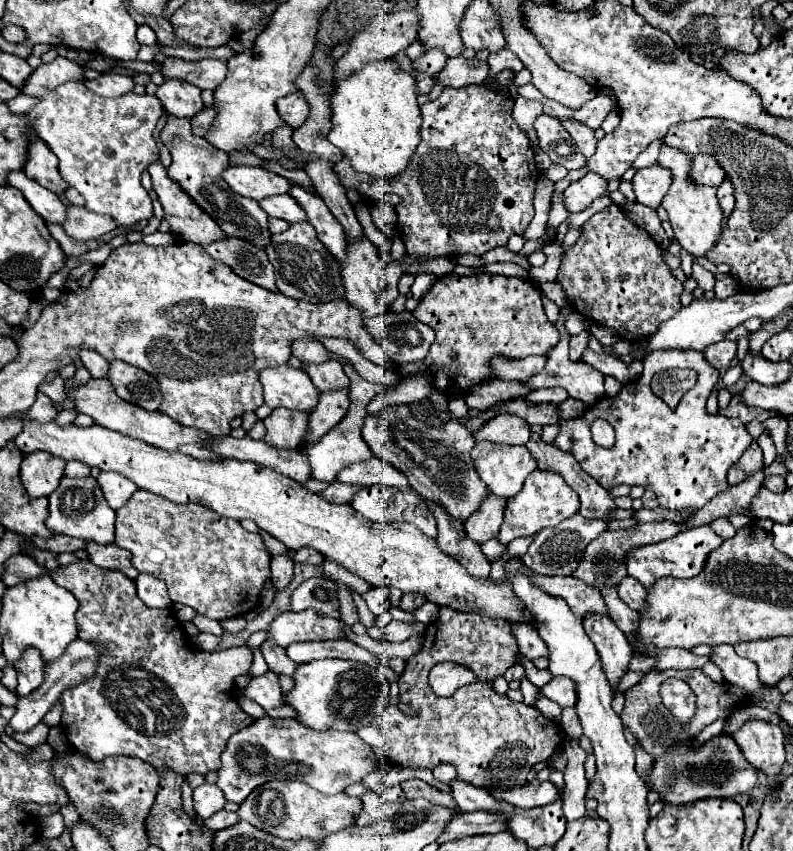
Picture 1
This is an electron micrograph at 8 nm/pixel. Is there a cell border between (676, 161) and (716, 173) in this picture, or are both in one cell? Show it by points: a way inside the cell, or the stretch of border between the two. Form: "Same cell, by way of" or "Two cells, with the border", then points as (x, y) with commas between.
Two cells, with the border (693, 157), (691, 163), (691, 173), (689, 173), (691, 181), (694, 182), (694, 184), (700, 186), (711, 186), (717, 189)

